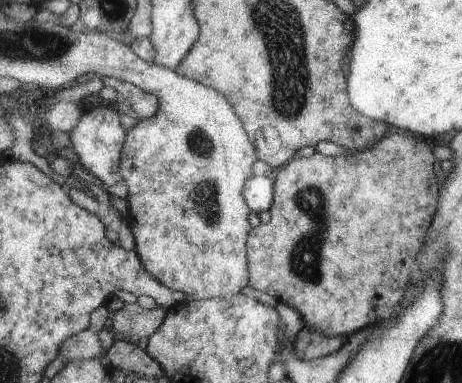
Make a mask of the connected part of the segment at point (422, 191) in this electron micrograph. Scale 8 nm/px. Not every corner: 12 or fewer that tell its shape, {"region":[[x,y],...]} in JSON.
{"region":[[412,133],[274,172],[250,284],[326,336],[388,322],[440,206]]}

